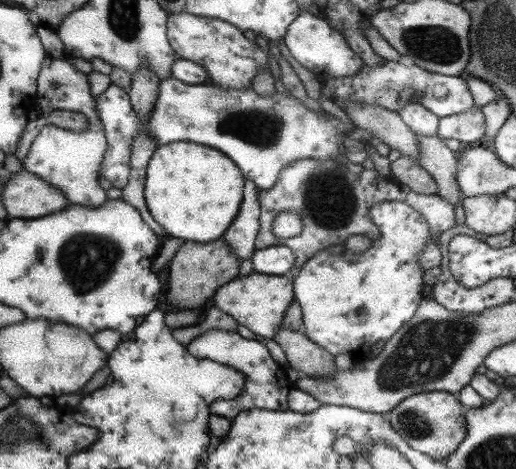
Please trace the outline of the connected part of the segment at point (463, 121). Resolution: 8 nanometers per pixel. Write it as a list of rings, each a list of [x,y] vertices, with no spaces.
[[[479,106],[471,111],[444,117],[439,123],[438,137],[443,140],[459,140],[463,147],[480,143],[485,136],[485,118]]]

